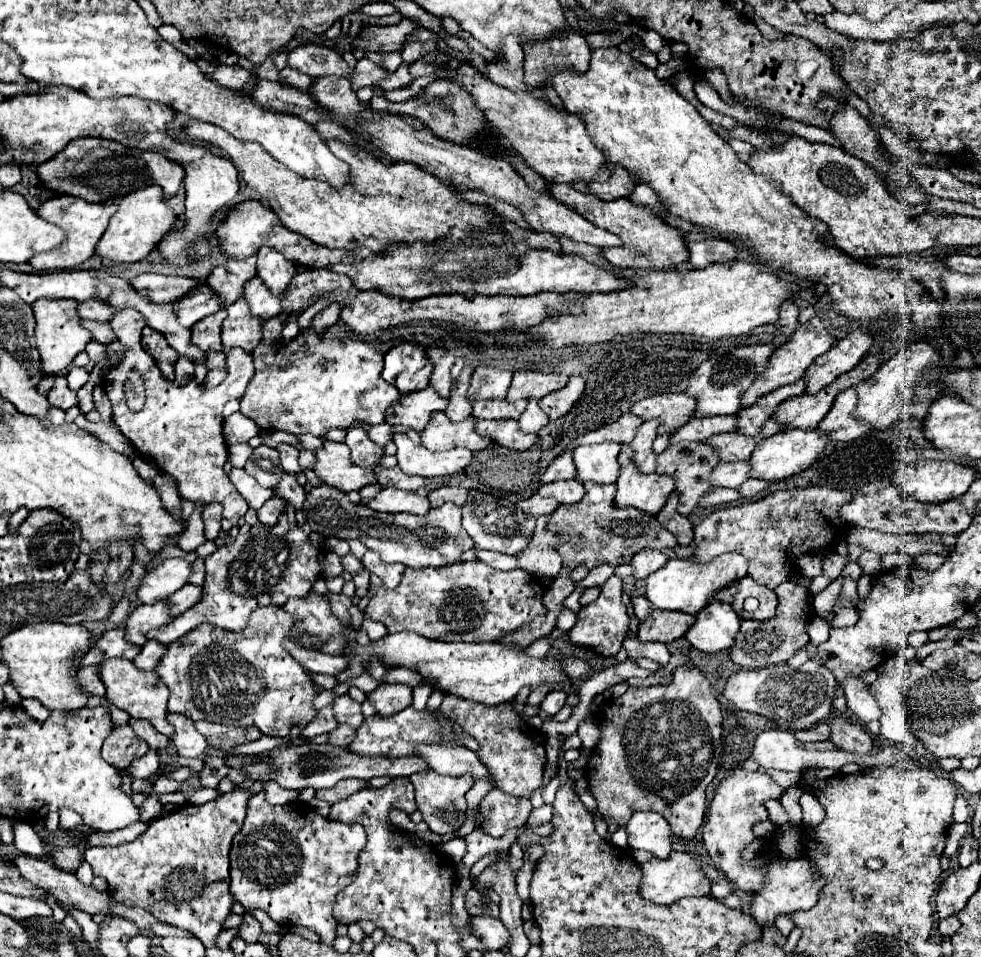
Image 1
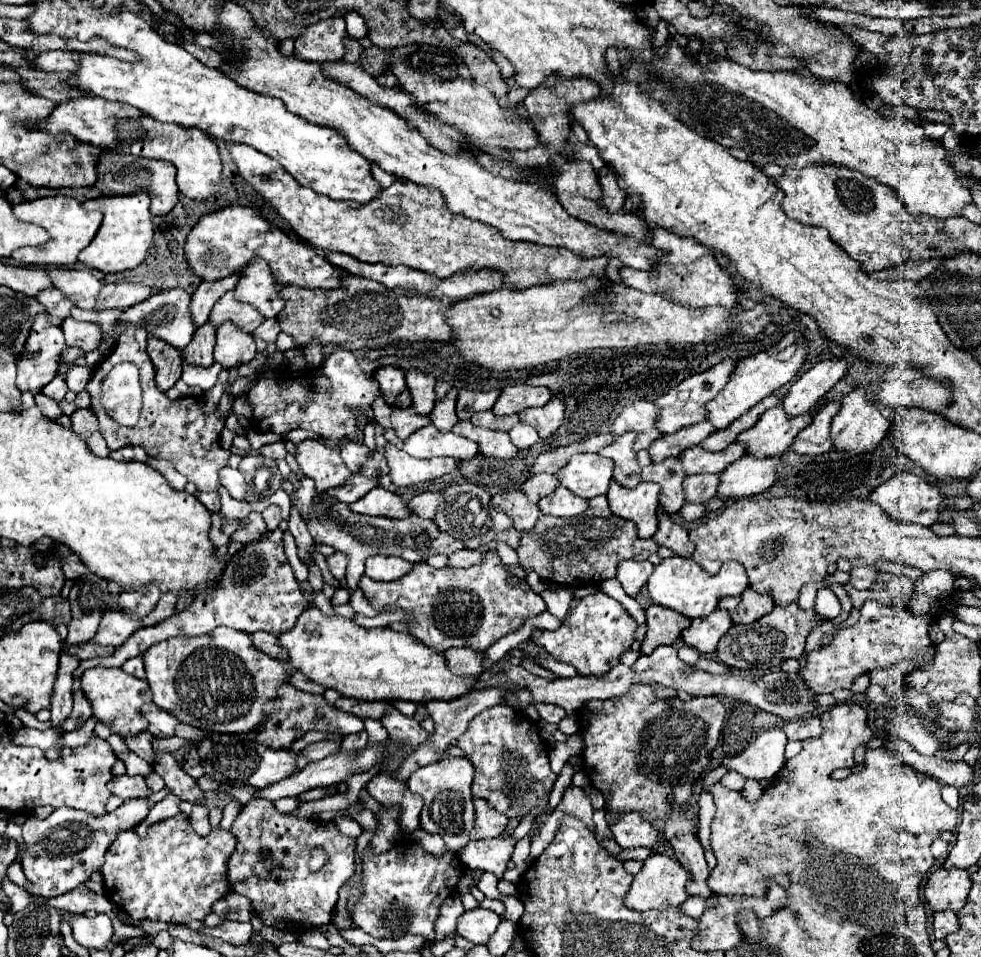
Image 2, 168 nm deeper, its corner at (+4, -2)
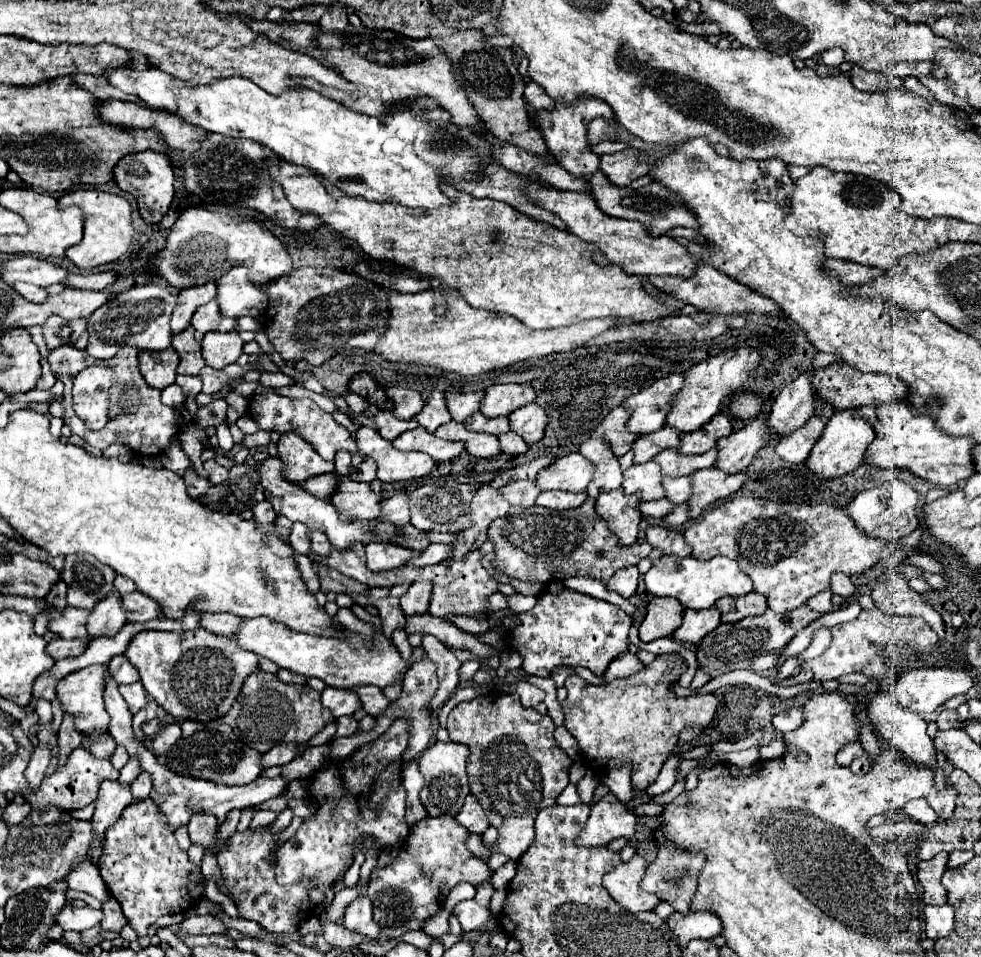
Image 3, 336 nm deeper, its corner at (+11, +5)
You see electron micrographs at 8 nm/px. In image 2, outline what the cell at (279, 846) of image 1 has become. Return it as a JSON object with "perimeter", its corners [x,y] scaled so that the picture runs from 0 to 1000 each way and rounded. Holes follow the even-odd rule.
{"perimeter":[[[272,835],[254,837],[246,845],[244,854],[240,856],[235,868],[242,875],[242,885],[231,904],[233,925],[240,933],[256,939],[258,952],[264,960],[268,960],[268,967],[288,971],[288,973],[303,971],[303,975],[307,975],[307,973],[313,973],[319,969],[333,967],[337,962],[337,956],[339,956],[339,950],[344,944],[344,931],[362,912],[364,877],[350,873],[339,858],[309,856],[301,850],[284,850],[280,845],[280,841]],[[319,885],[327,885],[331,889],[331,893],[335,896],[331,906],[327,906],[325,910],[315,910],[315,893],[317,893]]]}

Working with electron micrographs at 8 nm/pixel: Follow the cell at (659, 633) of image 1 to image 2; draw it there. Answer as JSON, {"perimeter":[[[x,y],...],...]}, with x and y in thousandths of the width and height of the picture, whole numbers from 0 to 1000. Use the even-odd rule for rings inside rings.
{"perimeter":[[[664,632],[657,636],[660,643],[660,661],[653,672],[653,682],[664,684],[668,676],[672,674],[684,674],[696,657],[704,653],[704,649],[698,643],[692,643],[684,636]]]}

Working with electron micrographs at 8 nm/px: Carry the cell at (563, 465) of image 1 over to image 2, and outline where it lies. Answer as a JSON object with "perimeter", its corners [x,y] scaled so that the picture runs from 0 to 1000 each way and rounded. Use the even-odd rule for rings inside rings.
{"perimeter":[[[551,494],[551,496],[543,496],[535,503],[535,507],[531,509],[531,513],[537,517],[537,521],[541,526],[549,526],[551,519],[560,517],[562,513],[566,513],[570,509],[570,496],[564,494]]]}

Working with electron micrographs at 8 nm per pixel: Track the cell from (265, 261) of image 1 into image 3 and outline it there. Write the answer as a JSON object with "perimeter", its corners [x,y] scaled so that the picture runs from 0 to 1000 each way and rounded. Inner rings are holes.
{"perimeter":[[[236,278],[232,286],[222,290],[220,301],[222,301],[220,316],[224,320],[226,330],[263,332],[273,322],[271,305],[265,299],[255,297],[253,282],[249,278]]]}

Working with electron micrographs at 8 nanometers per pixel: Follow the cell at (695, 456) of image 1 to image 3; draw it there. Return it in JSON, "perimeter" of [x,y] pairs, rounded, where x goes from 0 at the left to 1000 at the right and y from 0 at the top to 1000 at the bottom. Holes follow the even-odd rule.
{"perimeter":[[[667,481],[656,485],[646,485],[636,493],[636,506],[638,516],[652,516],[652,522],[673,522],[677,520],[675,510],[675,495]]]}

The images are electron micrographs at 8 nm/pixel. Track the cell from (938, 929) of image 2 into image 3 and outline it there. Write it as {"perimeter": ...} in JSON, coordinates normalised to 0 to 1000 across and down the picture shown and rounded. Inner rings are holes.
{"perimeter":[[[966,944],[960,947],[944,947],[942,961],[946,980],[966,978],[972,970],[972,950]],[[952,963],[956,963],[954,970],[952,970]]]}

